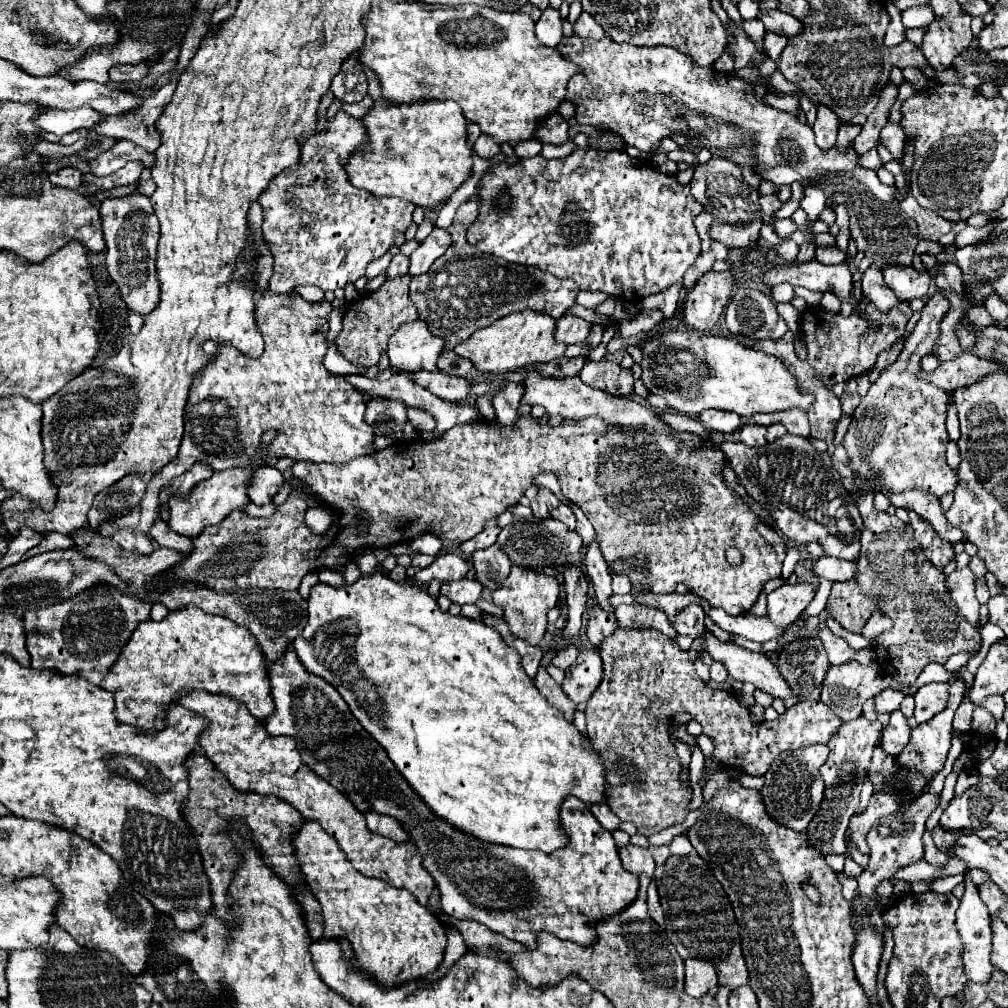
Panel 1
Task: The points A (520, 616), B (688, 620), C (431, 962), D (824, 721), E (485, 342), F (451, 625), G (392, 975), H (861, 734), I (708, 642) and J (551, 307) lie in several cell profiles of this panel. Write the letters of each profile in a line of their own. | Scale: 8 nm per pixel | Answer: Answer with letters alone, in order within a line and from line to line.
A
B
C G
D
E
F
H
I
J

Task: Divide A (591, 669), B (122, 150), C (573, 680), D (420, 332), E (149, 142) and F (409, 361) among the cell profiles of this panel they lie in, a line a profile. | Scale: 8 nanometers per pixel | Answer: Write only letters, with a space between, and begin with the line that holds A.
A C
B
D F
E

